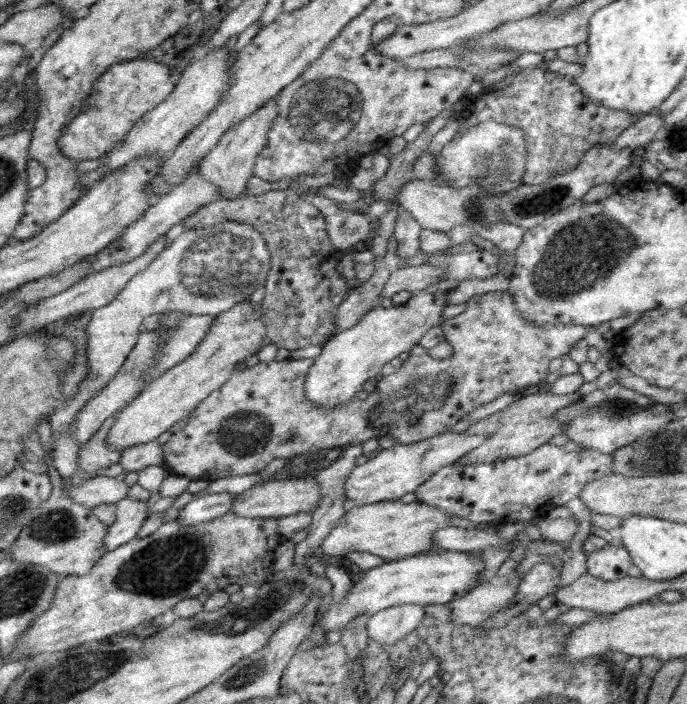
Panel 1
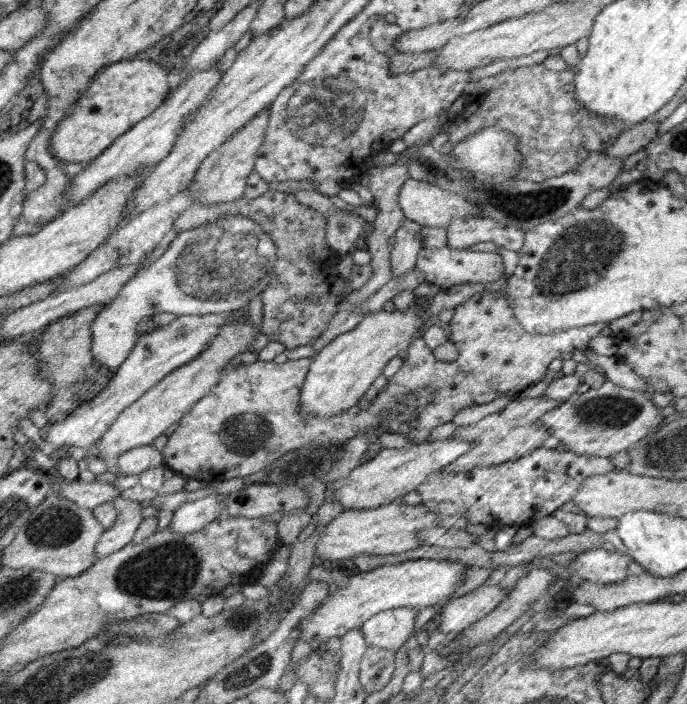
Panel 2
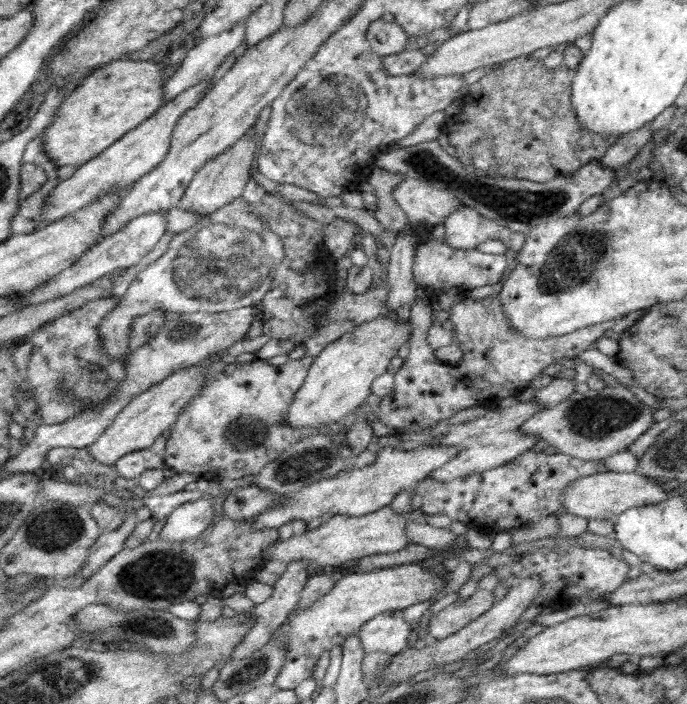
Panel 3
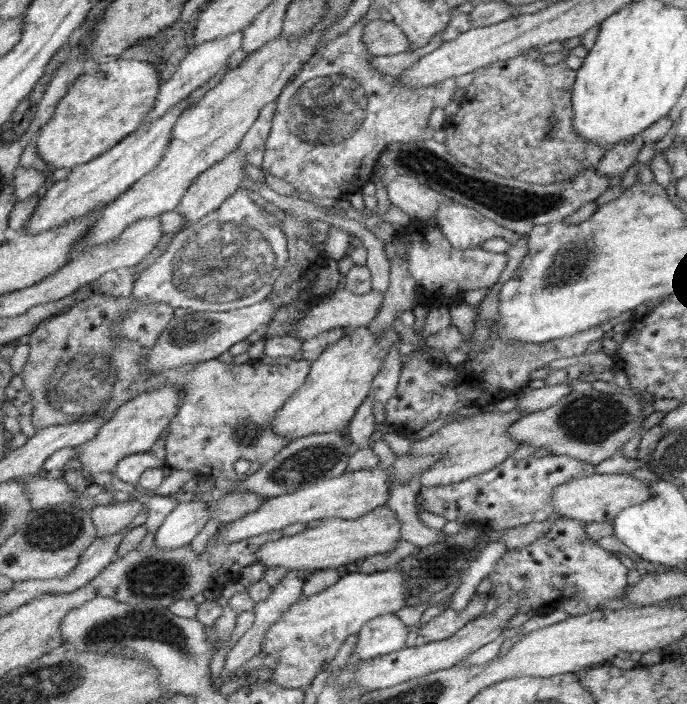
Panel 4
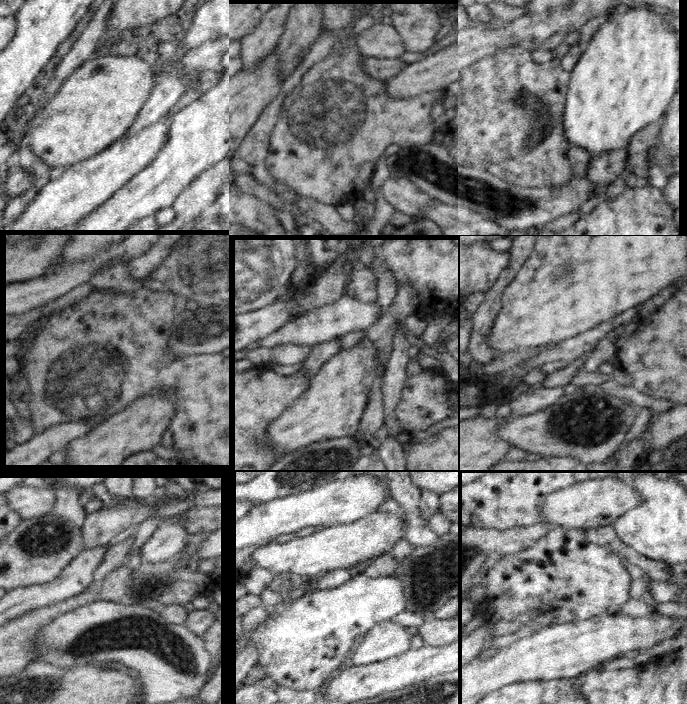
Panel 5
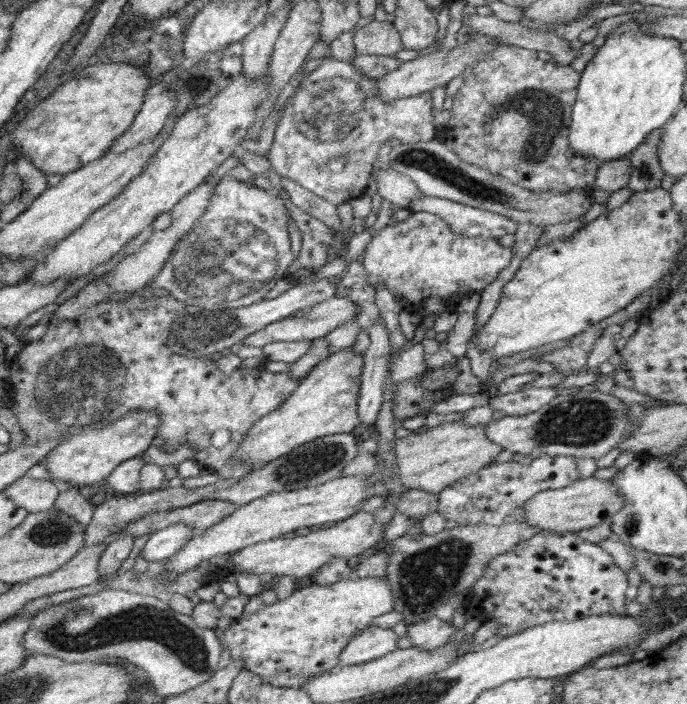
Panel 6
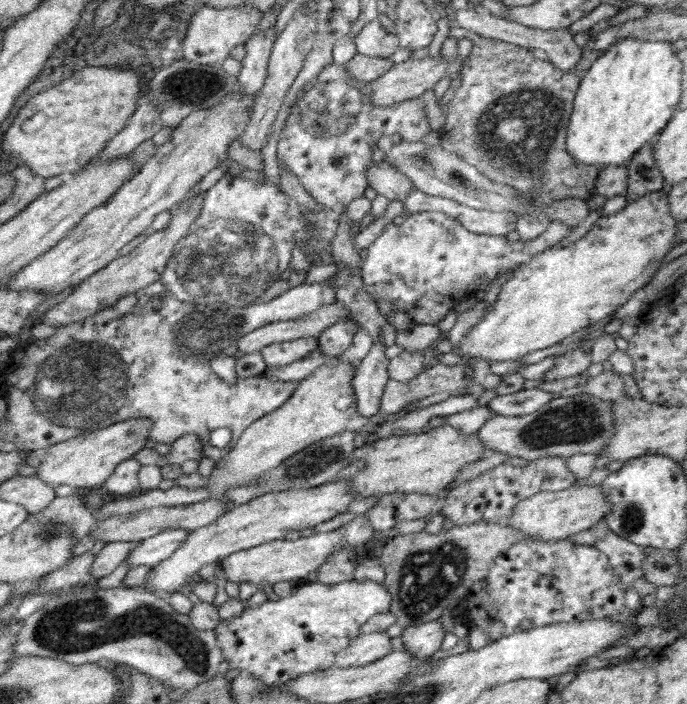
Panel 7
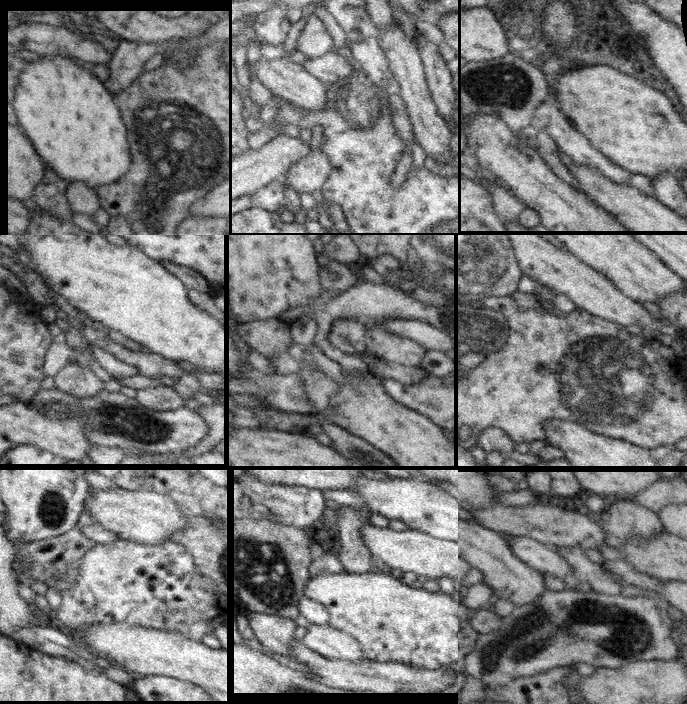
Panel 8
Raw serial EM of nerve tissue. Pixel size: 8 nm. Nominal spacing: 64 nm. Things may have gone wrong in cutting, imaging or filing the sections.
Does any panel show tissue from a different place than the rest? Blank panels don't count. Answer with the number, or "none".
none

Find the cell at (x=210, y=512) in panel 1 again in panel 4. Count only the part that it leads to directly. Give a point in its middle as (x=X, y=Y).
(x=188, y=520)

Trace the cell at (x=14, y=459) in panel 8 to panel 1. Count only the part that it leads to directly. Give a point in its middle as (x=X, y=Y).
(x=663, y=550)

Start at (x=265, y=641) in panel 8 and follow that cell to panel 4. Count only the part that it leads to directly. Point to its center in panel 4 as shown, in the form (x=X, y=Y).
(x=444, y=626)

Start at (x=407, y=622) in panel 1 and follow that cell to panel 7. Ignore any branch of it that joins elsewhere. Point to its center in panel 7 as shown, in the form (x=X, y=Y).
(x=366, y=648)

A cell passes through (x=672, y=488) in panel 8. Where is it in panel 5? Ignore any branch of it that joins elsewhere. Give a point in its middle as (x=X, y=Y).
(x=30, y=503)

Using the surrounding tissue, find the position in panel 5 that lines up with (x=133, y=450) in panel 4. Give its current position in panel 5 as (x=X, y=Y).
(x=139, y=445)

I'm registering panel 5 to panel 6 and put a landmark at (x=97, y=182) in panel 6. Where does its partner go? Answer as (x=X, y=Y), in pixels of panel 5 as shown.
(x=96, y=177)

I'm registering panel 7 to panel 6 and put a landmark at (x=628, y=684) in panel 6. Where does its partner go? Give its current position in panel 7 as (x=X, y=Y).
(x=628, y=684)

